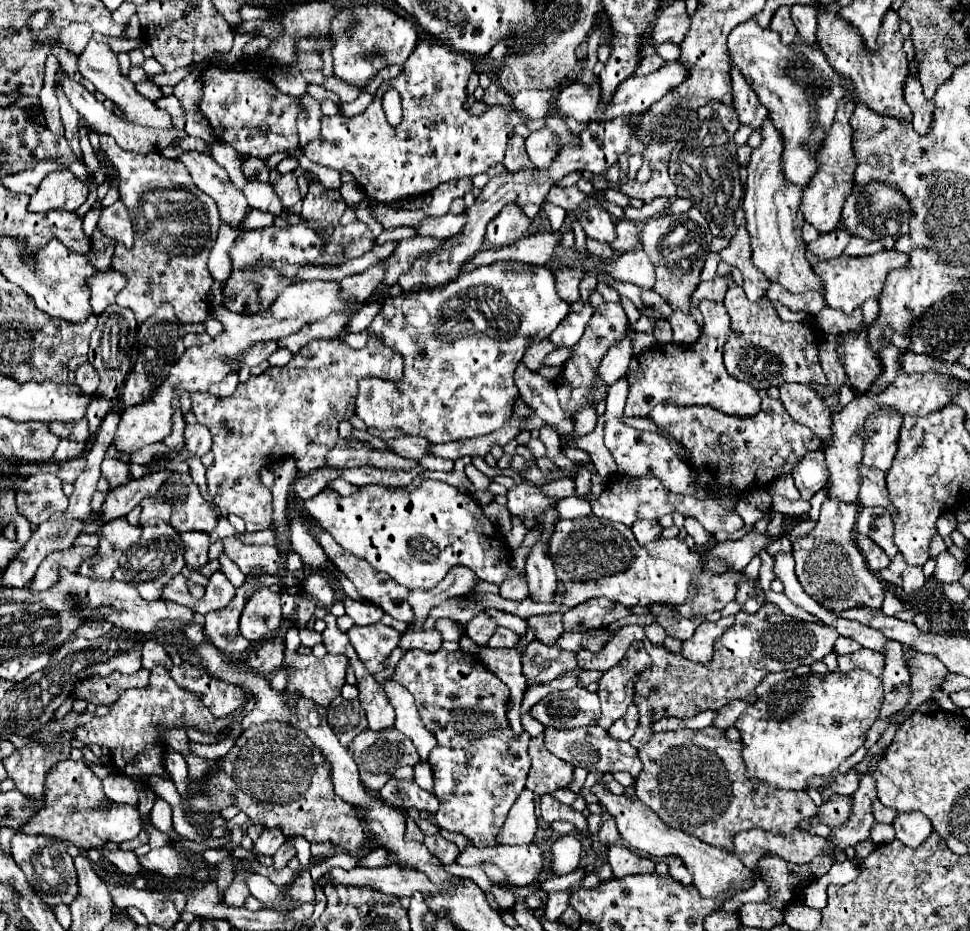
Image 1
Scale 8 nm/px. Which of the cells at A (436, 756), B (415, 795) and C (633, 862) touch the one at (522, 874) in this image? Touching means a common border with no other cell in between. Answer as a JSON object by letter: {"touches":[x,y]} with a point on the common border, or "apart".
{"A":{"touches":[483,846]},"B":"apart","C":"apart"}

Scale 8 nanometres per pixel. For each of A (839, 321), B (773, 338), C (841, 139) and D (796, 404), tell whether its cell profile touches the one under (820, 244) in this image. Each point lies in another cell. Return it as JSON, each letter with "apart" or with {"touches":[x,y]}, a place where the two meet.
{"A":"apart","B":"apart","C":{"touches":[831,230]},"D":"apart"}

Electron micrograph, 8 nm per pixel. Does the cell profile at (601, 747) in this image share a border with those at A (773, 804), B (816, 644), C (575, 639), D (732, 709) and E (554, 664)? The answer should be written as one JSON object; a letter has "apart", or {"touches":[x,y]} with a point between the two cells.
{"A":{"touches":[640,762]},"B":{"touches":[632,745]},"C":"apart","D":"apart","E":"apart"}

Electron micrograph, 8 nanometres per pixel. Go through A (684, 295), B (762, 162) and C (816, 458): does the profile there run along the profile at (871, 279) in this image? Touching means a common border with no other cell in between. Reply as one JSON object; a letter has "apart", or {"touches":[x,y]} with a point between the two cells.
{"A":"apart","B":{"touches":[815,274]},"C":"apart"}

